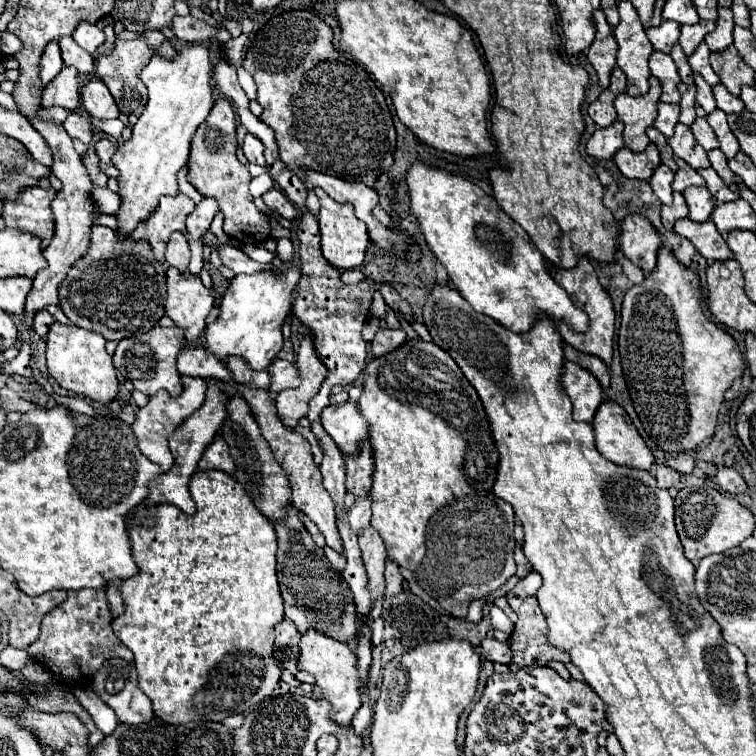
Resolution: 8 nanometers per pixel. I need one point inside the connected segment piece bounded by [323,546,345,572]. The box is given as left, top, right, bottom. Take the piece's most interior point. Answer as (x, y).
(338, 560)

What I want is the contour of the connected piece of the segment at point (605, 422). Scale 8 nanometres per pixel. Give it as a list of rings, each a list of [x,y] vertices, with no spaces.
[[[605,400],[593,418],[593,428],[597,450],[607,460],[643,470],[653,466],[655,458],[651,450],[645,446],[643,438],[619,404]]]

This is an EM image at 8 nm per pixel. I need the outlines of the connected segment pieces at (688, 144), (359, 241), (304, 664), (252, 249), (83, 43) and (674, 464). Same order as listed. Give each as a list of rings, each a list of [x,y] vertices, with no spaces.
[[[677,124],[673,138],[669,138],[667,142],[669,142],[669,146],[673,148],[673,152],[675,152],[679,158],[683,158],[691,168],[695,168],[695,170],[699,170],[699,168],[709,168],[707,152],[697,144],[697,140],[693,138],[693,132],[689,130],[689,126]]]
[[[315,188],[315,194],[319,196],[319,202],[321,202],[321,210],[319,210],[317,220],[319,220],[319,228],[321,228],[321,250],[323,250],[323,256],[339,270],[359,268],[363,264],[363,260],[365,260],[365,250],[369,246],[369,234],[367,234],[365,222],[361,222],[355,216],[355,210],[353,210],[351,204],[335,202],[321,188]]]
[[[307,630],[301,634],[299,640],[299,670],[307,670],[315,676],[317,686],[323,690],[323,698],[333,704],[331,718],[337,720],[337,724],[349,726],[353,714],[361,706],[361,694],[359,694],[359,682],[357,682],[357,660],[351,648],[343,642],[337,642],[331,636],[325,636],[319,630]]]
[[[241,244],[241,250],[251,258],[251,260],[257,260],[261,264],[271,264],[273,260],[273,252],[265,250],[261,244]]]
[[[81,22],[71,36],[73,36],[73,38],[77,40],[77,44],[79,44],[85,52],[89,52],[89,54],[95,54],[97,48],[105,42],[103,30],[97,28],[95,24],[89,24],[89,22]]]
[[[679,454],[679,456],[675,456],[675,458],[669,458],[669,460],[667,460],[667,466],[671,466],[671,468],[677,470],[677,472],[691,474],[697,464],[695,464],[695,458],[693,458],[693,456],[689,456],[689,454]]]

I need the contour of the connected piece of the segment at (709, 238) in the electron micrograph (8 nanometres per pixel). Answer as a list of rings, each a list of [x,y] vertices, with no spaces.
[[[689,218],[677,220],[675,222],[675,232],[687,240],[693,242],[697,252],[707,260],[707,262],[717,262],[717,260],[731,260],[733,252],[729,250],[725,238],[717,232],[715,224],[711,220],[699,224]]]

